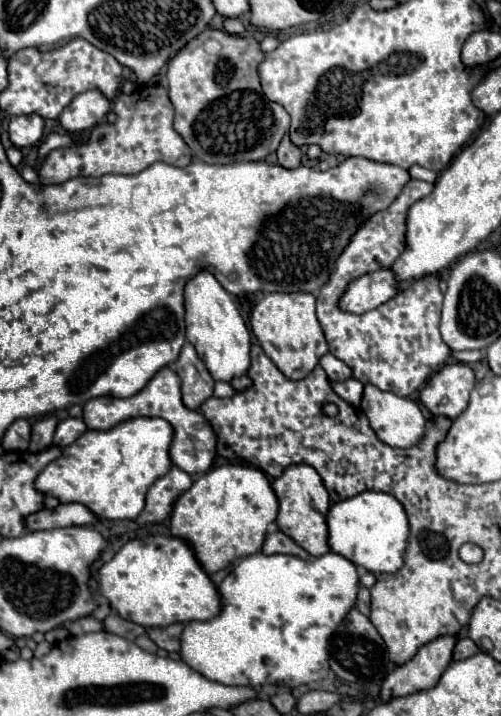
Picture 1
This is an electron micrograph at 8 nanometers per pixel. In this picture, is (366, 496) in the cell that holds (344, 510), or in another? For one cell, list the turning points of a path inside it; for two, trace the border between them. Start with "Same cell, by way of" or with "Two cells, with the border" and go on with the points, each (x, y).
Same cell, by way of (376, 507)

